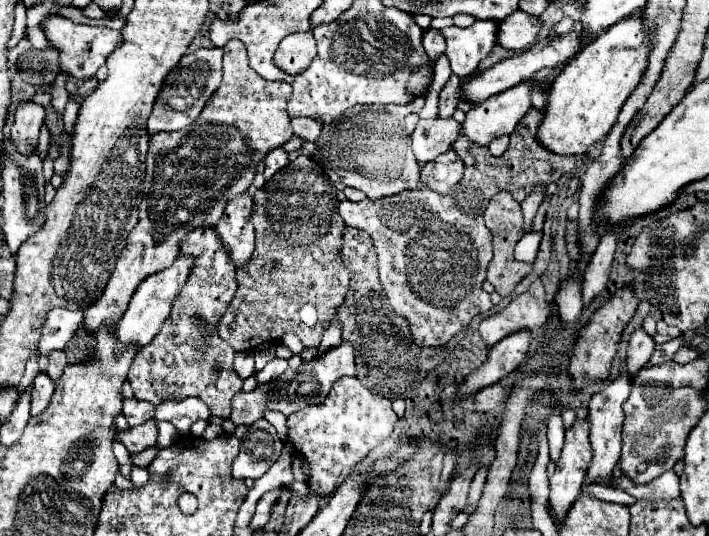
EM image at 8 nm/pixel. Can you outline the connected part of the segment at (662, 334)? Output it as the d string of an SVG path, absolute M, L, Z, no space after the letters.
M658 322L658 328L656 328L656 336L654 336L654 342L656 344L660 344L660 342L668 342L668 340L672 340L674 336L678 336L680 334L680 330L678 328L674 328L674 326L668 326L666 322Z

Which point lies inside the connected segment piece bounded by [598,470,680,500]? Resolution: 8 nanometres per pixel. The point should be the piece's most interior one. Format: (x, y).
(666, 486)

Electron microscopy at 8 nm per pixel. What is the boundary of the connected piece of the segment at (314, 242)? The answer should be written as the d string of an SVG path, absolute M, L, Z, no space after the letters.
M300 154L288 166L278 170L270 182L254 194L254 210L250 222L256 228L256 250L248 266L236 272L238 290L226 314L216 326L216 334L234 350L254 350L262 342L276 344L286 332L298 334L304 346L318 346L322 332L330 326L330 318L344 302L348 290L348 270L340 260L340 238L346 224L338 214L338 190L314 158Z

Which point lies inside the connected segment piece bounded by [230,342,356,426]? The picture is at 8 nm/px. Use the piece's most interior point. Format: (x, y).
(296, 389)

